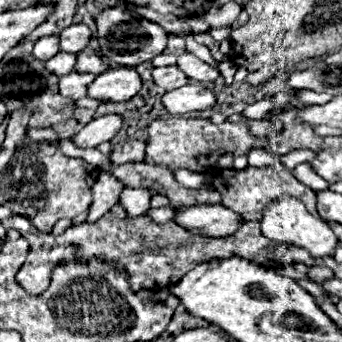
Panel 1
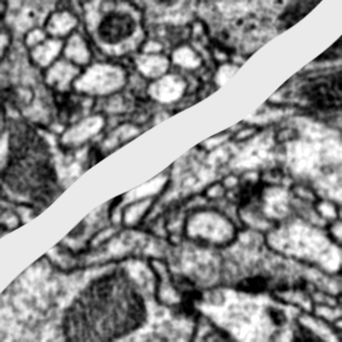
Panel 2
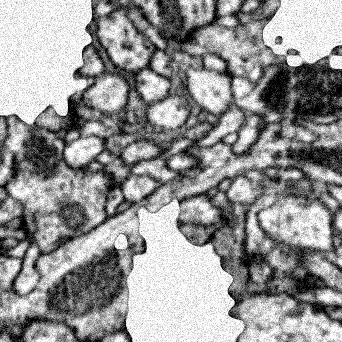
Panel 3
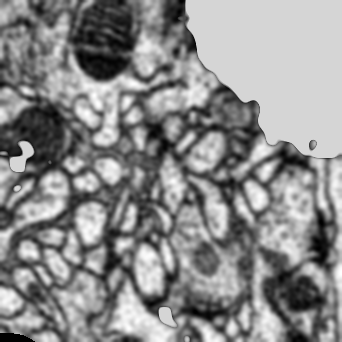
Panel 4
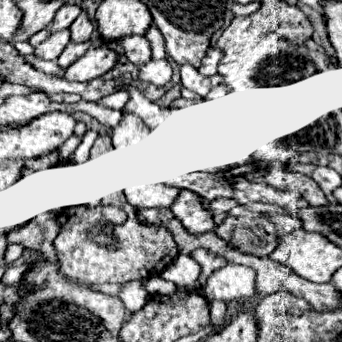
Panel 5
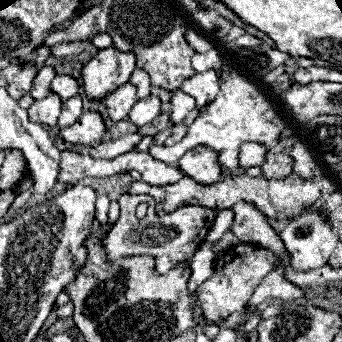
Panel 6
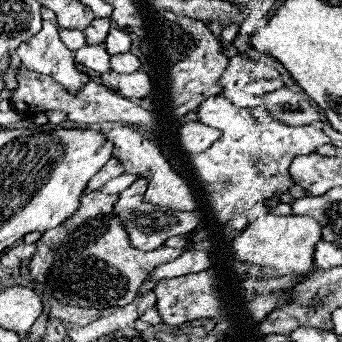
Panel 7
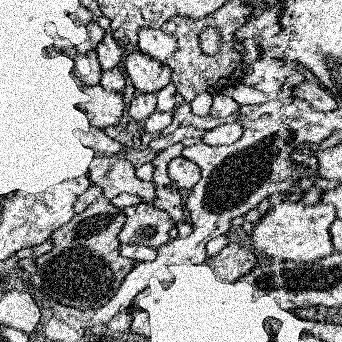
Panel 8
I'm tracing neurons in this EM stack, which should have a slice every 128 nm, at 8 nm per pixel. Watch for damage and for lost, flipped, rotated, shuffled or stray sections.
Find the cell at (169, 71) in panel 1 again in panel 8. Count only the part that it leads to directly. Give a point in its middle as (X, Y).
(142, 106)

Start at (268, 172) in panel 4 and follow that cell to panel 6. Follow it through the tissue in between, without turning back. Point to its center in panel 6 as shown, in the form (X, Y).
(223, 222)

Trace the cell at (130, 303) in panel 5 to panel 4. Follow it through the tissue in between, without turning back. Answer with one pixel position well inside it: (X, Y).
(240, 208)

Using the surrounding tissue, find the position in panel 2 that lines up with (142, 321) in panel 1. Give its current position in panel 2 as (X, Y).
(156, 328)

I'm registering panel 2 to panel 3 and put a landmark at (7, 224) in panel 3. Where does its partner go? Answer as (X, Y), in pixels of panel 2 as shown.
(0, 209)

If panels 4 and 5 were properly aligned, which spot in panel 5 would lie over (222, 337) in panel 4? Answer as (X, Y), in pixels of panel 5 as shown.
(15, 244)

